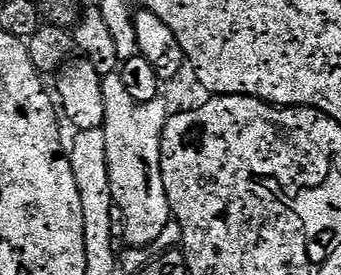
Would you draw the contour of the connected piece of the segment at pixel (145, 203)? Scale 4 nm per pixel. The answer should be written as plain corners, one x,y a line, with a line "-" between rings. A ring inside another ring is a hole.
119,73
102,76
104,97
105,147
109,161
109,181
121,219
121,235
131,245
154,245
173,220
165,181
161,173
161,141
169,118
169,107
162,98
138,103
126,91

